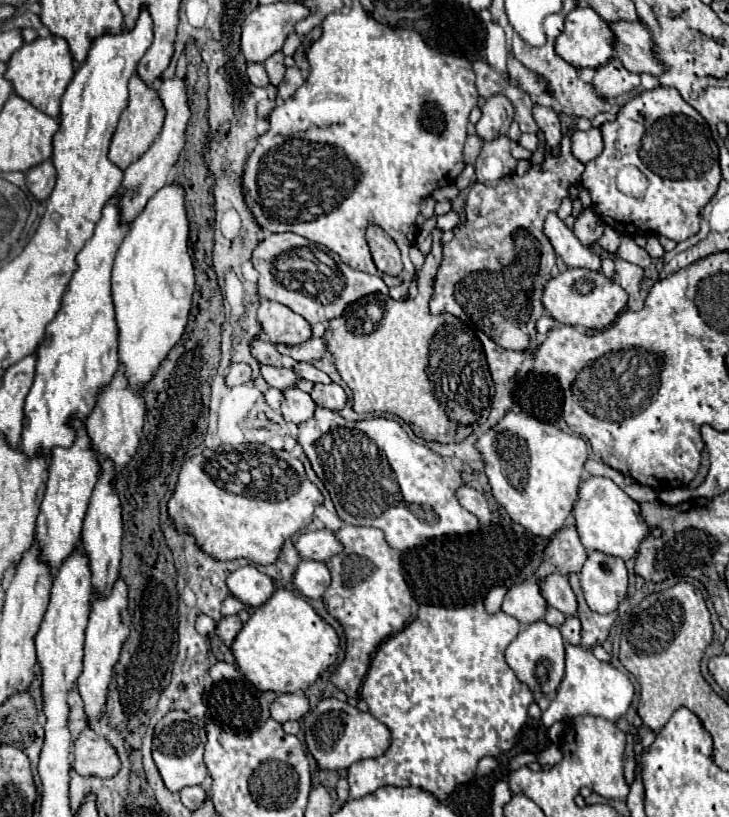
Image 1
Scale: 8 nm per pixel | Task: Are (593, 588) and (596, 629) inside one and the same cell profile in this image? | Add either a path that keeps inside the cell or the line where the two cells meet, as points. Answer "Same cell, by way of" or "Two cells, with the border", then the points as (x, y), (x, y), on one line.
Two cells, with the border (579, 574), (583, 596), (592, 611), (608, 614), (618, 610)

